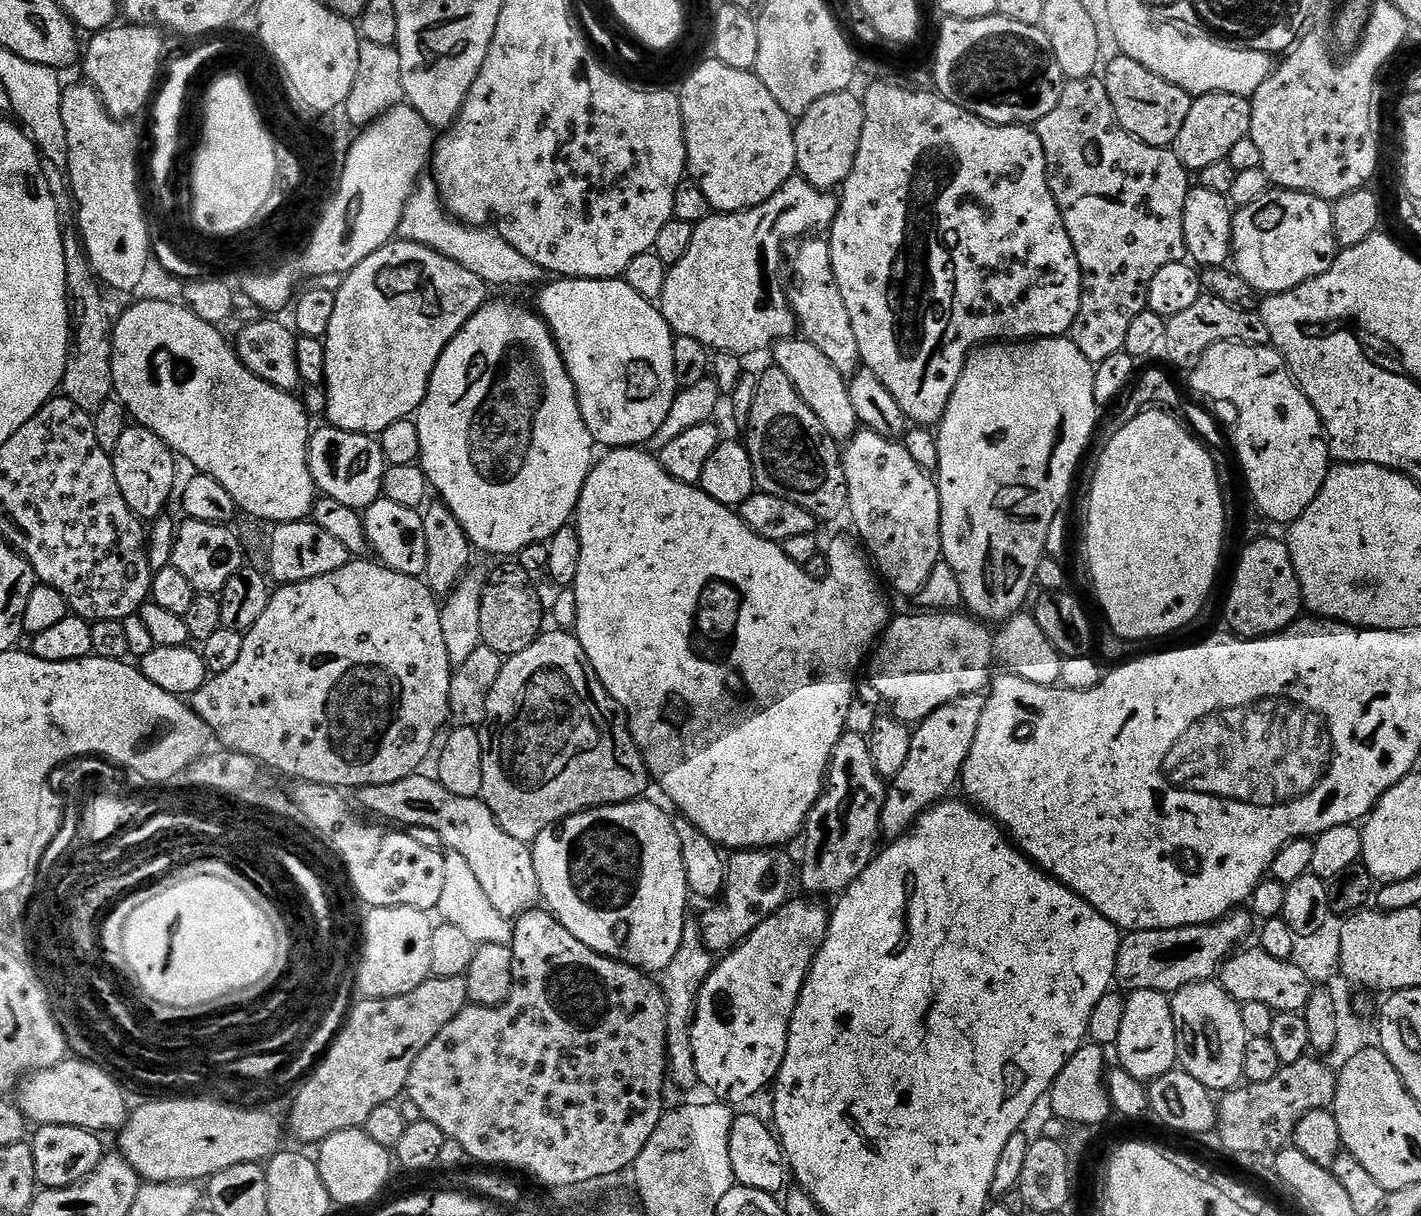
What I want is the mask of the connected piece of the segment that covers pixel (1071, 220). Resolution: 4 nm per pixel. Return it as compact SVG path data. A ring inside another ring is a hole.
M1093 74L1081 80L1068 80L1058 106L1034 125L1046 150L1048 181L1058 202L1066 234L1074 242L1082 274L1082 294L1078 318L1074 318L1070 338L1093 366L1106 362L1110 354L1124 351L1130 322L1145 312L1148 287L1162 266L1183 261L1186 256L1183 234L1183 211L1190 189L1189 169L1171 147L1155 148L1126 131L1114 114L1110 94L1103 79Z

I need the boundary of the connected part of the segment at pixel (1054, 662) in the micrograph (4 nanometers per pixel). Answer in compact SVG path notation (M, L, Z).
M920 610L917 613L900 616L897 620L895 617L885 628L870 660L870 682L878 690L881 701L892 707L889 708L891 715L909 726L919 724L934 714L938 706L954 702L954 698L987 689L990 684L988 667L995 652L1004 656L1011 675L1047 688L1060 683L1060 651L1048 643L1035 615L1017 614L1003 621L1001 628L1004 629L995 640L987 623L963 611Z

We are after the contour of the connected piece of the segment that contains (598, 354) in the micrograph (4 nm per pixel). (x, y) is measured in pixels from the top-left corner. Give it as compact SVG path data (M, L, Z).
M556 278L545 283L539 292L539 315L544 317L544 323L556 339L562 362L576 387L580 413L593 441L597 445L605 444L603 447L608 450L647 445L666 421L678 393L674 374L674 333L659 307L632 290L624 278Z

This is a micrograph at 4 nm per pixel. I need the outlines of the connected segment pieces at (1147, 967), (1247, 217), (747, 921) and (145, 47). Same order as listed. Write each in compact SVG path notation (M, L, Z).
M1236 910L1214 924L1127 933L1118 950L1115 983L1121 984L1121 989L1141 988L1171 994L1191 984L1211 981L1221 964L1247 941L1244 939L1251 932L1253 935L1251 911Z
M1287 188L1269 190L1258 202L1236 208L1232 217L1234 269L1259 294L1294 290L1302 282L1326 274L1336 260L1337 251L1332 204L1305 192L1289 192Z
M783 847L745 848L733 851L727 857L728 873L722 899L712 906L717 908L698 917L702 938L713 954L731 952L790 898L791 892L788 891L792 884L794 888L794 860L784 852L787 851Z
M124 22L95 33L83 49L83 79L92 85L116 120L131 121L131 116L138 115L147 106L148 99L153 99L158 88L156 75L160 72L160 59L164 56L164 40L160 36L163 35L151 26Z

